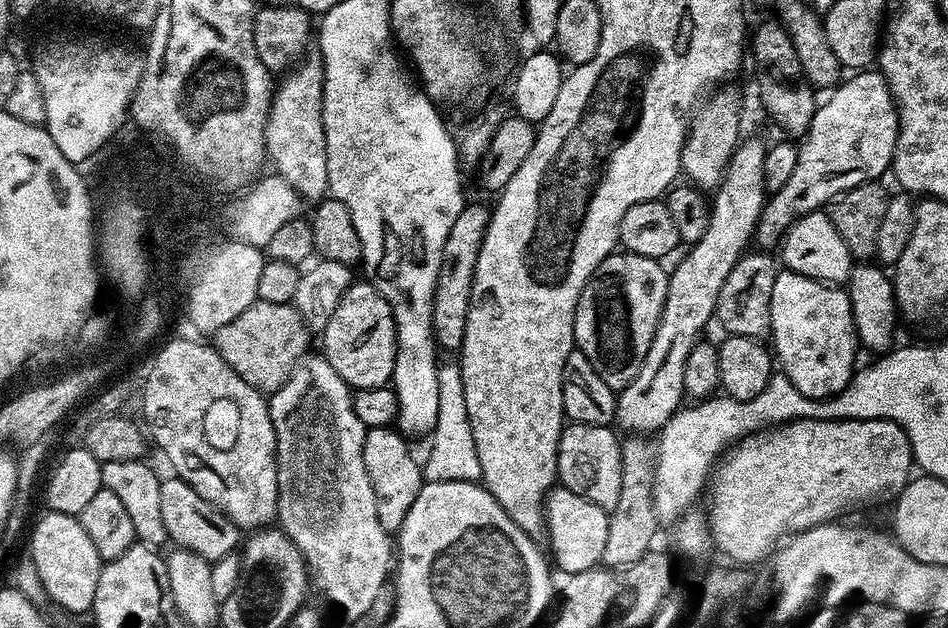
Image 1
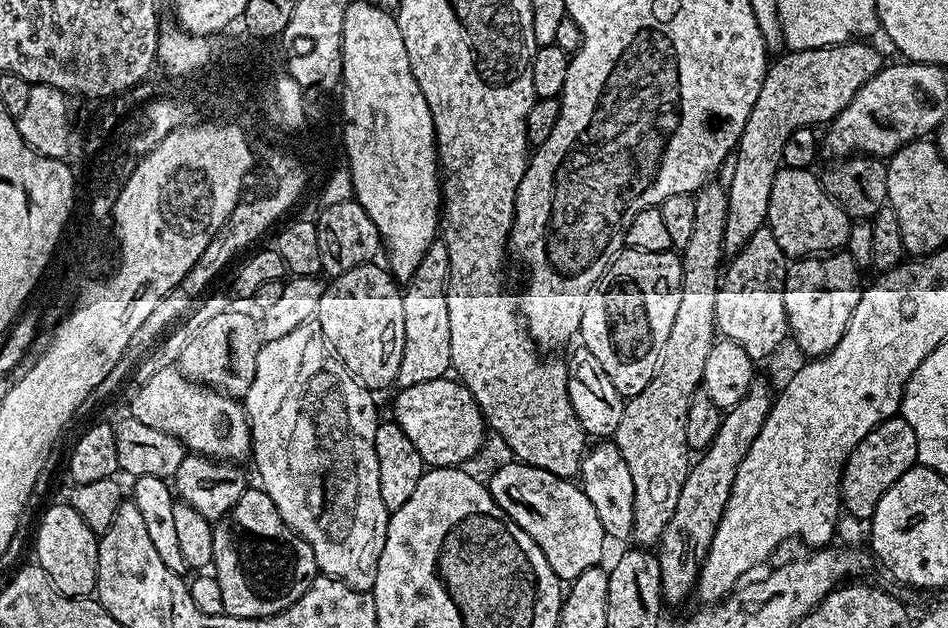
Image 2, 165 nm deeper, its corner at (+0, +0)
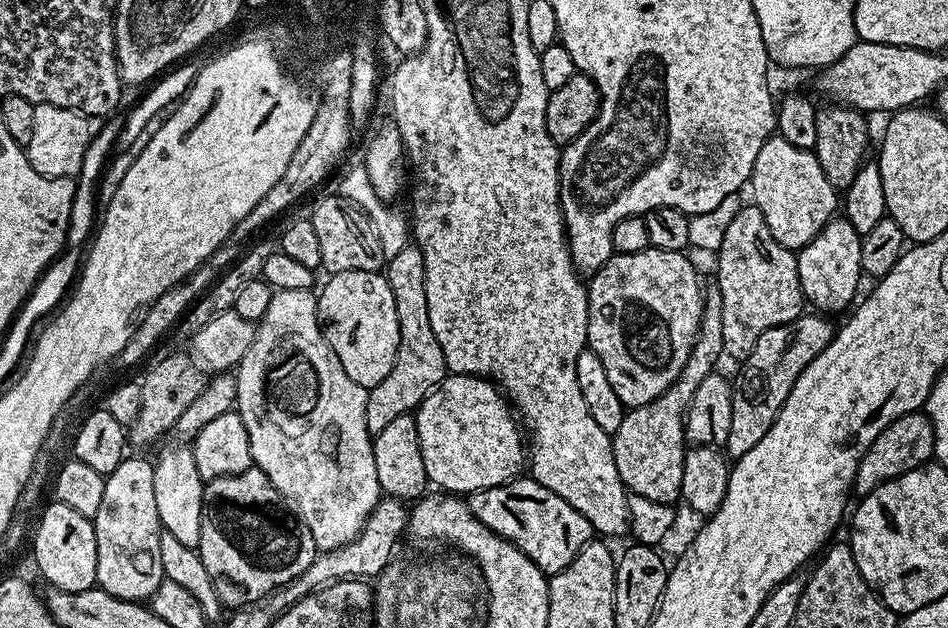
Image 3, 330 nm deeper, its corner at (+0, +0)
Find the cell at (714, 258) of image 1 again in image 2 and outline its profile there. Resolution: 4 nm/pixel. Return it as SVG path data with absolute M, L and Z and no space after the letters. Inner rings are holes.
M849 42L846 44L834 44L831 48L807 48L801 52L785 51L785 56L780 56L771 61L768 65L768 73L764 76L762 82L762 90L758 90L758 102L754 102L754 110L750 110L750 118L746 118L746 130L742 130L742 138L736 143L736 150L732 164L732 177L726 180L726 191L728 194L728 213L726 214L726 232L724 234L724 251L728 254L735 254L740 251L745 242L758 231L759 228L765 227L768 219L768 207L770 206L770 186L774 186L774 178L782 167L782 146L786 146L786 138L790 138L790 134L794 134L794 130L799 128L811 128L813 126L827 125L842 110L846 110L846 106L854 98L854 94L858 94L858 90L862 90L862 86L870 78L874 78L874 74L878 74L884 67L885 57L880 57L880 52L876 48L871 48L868 42Z

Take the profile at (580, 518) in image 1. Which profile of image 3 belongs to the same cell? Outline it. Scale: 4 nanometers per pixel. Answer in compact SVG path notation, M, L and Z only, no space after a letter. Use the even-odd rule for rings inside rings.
M517 478L487 488L485 492L473 492L466 503L484 525L494 530L494 534L525 552L546 574L555 574L570 566L594 536L590 522L586 522L570 502L558 498L558 494L546 490L546 486L531 478Z

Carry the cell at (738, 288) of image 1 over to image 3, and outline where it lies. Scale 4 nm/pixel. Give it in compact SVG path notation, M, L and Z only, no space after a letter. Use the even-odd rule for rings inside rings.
M755 206L740 208L728 220L724 233L720 236L720 253L716 256L715 287L722 294L722 342L725 353L733 356L736 362L743 362L750 350L754 350L754 342L766 334L774 326L782 326L786 322L796 320L805 311L804 291L798 278L796 265L797 253L793 249L774 242L774 234L770 234L770 226L766 226L766 218L762 218L762 210Z

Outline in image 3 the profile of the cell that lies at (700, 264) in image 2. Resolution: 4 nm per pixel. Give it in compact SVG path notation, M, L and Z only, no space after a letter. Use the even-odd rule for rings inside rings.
M709 287L703 293L704 313L694 346L682 366L679 378L654 402L625 411L622 426L612 436L614 462L624 487L634 496L641 496L655 504L675 505L681 499L682 466L686 451L684 417L688 403L694 398L694 390L710 373L717 371L720 356L725 355L722 342L722 294L719 288Z

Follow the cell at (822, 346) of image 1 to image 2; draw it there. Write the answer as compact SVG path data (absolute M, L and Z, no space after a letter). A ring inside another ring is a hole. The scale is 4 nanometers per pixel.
M837 250L818 256L797 259L789 263L788 273L784 275L784 301L786 302L786 318L791 339L805 352L805 357L819 358L832 352L834 346L842 338L846 326L850 322L852 308L858 306L862 283L860 284L861 269L847 250Z

